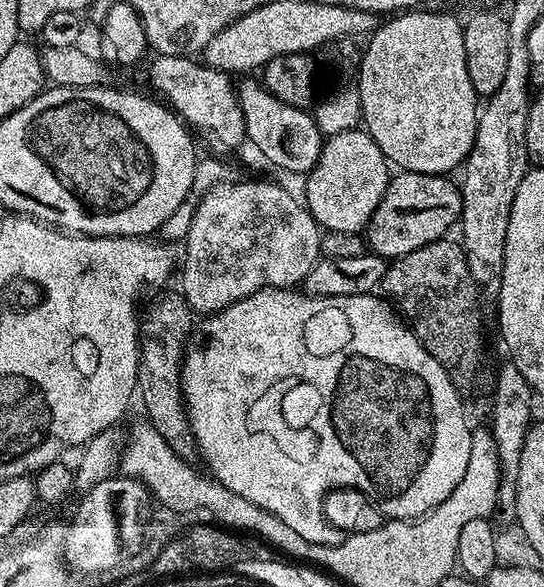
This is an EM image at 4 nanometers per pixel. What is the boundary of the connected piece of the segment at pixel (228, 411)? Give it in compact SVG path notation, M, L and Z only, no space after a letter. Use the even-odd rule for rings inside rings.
M291 287L262 289L218 313L204 316L200 321L203 322L200 325L198 322L197 332L188 344L183 359L183 400L187 406L187 418L195 436L198 456L201 461L203 457L204 463L211 468L209 473L214 480L229 487L229 491L241 499L249 499L249 503L277 515L281 523L293 527L301 539L309 539L309 543L318 545L339 545L343 542L344 530L331 525L335 523L323 514L323 499L334 490L350 489L356 494L364 493L368 502L378 505L384 518L418 519L426 517L438 505L445 503L445 499L453 495L457 483L465 479L473 429L467 426L463 401L459 398L462 397L460 390L449 379L445 367L441 367L441 363L437 363L437 359L425 351L417 335L401 323L400 314L382 296L316 297Z

